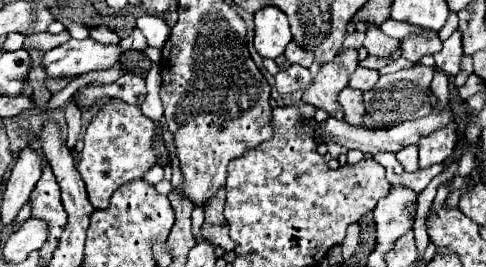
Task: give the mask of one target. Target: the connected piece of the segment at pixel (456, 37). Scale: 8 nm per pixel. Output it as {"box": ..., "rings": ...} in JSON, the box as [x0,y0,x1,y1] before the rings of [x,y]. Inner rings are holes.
{"box":[435,30,463,78],"rings":[[[455,30],[445,42],[441,52],[435,54],[435,66],[445,72],[449,78],[455,78],[457,72],[461,70],[461,56],[463,56],[463,48],[461,48],[461,32]]]}

